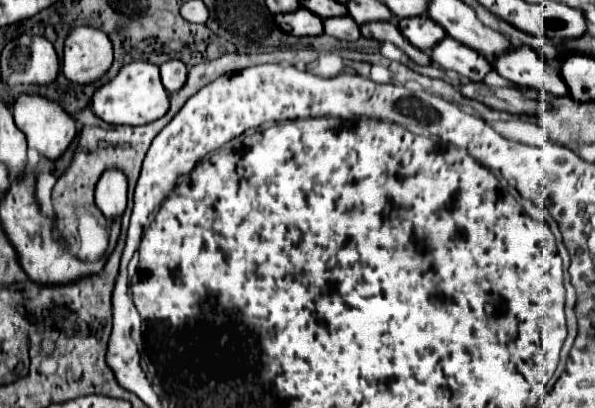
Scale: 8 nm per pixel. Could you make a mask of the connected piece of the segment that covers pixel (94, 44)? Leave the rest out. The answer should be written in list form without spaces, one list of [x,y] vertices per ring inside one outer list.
[[[83,26],[71,30],[65,40],[63,74],[79,86],[97,82],[113,64],[113,46],[105,32]]]

